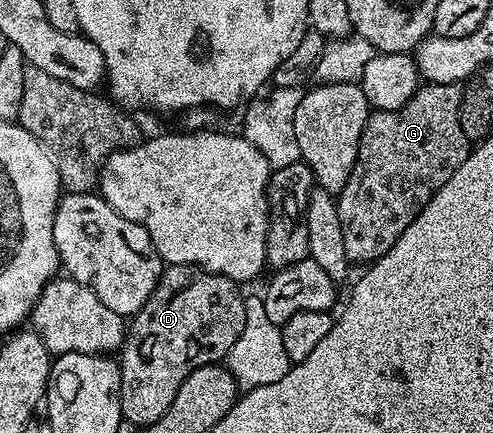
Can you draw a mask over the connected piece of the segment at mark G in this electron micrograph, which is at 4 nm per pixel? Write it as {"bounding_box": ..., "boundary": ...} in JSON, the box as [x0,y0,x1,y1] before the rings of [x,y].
{"bounding_box":[336,83,468,261],"boundary":[[[423,83],[412,94],[412,98],[400,110],[387,112],[371,111],[368,122],[364,126],[364,134],[360,134],[360,146],[356,154],[356,162],[352,166],[352,174],[348,174],[348,182],[342,192],[337,193],[336,203],[340,214],[340,226],[344,230],[344,250],[347,261],[379,260],[408,230],[408,226],[424,210],[424,206],[456,174],[460,162],[464,162],[468,151],[468,141],[464,130],[460,130],[460,98],[462,84]]]}

